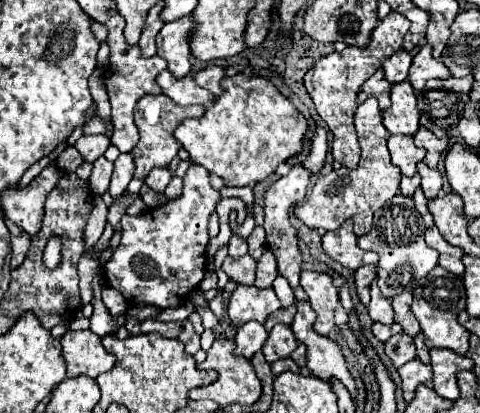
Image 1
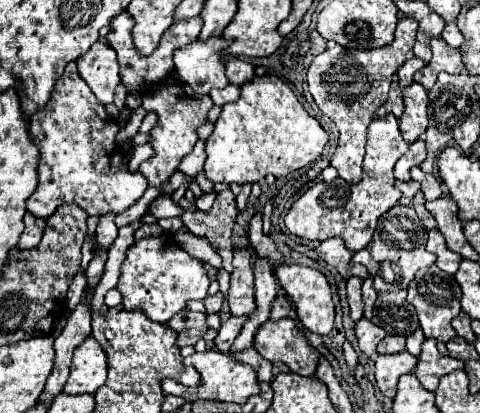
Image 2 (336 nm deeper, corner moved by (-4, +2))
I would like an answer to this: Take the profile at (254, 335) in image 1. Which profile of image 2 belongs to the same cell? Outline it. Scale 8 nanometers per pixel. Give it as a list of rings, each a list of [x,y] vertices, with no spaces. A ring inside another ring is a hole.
[[[230,317],[228,321],[222,323],[222,327],[218,329],[218,337],[214,339],[214,345],[216,345],[216,349],[220,353],[228,353],[230,351],[230,347],[234,343],[234,339],[238,337],[244,321],[246,321],[246,317]]]

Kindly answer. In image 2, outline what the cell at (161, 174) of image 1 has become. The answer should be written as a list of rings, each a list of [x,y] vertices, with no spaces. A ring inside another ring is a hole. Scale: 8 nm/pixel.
[[[160,195],[158,199],[154,199],[152,205],[150,205],[150,211],[158,219],[162,219],[162,217],[180,217],[180,213],[184,213],[182,207],[172,201],[170,195]]]

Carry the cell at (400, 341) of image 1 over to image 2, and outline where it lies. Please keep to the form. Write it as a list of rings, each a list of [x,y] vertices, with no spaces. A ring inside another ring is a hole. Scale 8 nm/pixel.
[[[390,335],[390,337],[384,337],[380,343],[378,343],[378,353],[382,355],[392,355],[392,353],[400,353],[404,351],[404,337],[400,335]]]

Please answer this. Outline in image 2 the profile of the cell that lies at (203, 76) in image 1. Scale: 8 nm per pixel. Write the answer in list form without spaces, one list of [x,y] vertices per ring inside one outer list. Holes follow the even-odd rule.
[[[228,59],[226,63],[226,75],[232,85],[244,85],[246,81],[254,79],[254,65],[244,59]]]

